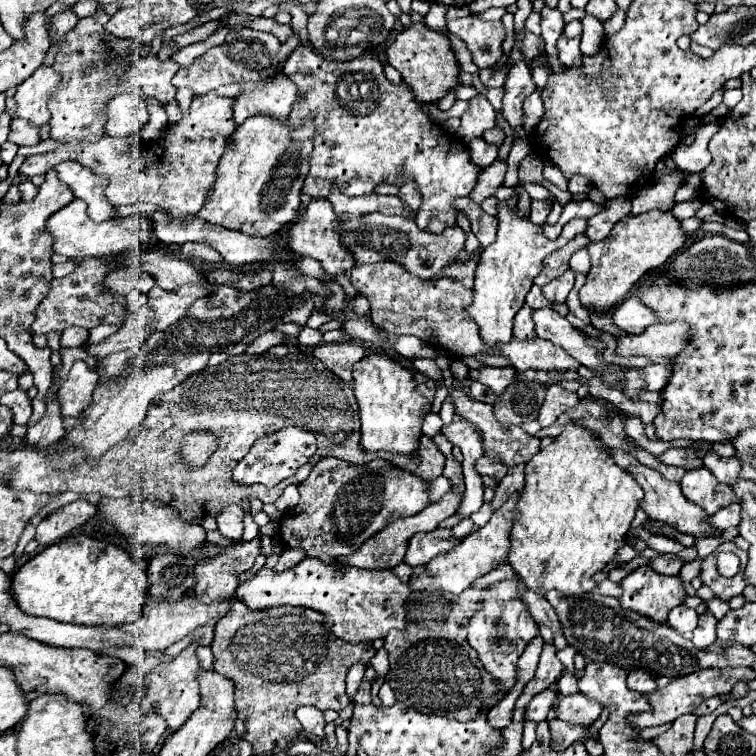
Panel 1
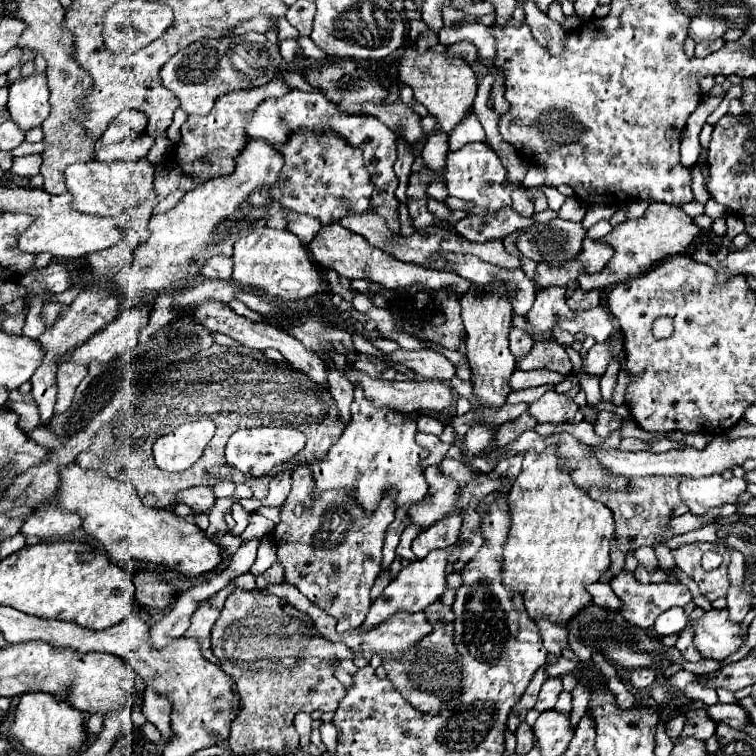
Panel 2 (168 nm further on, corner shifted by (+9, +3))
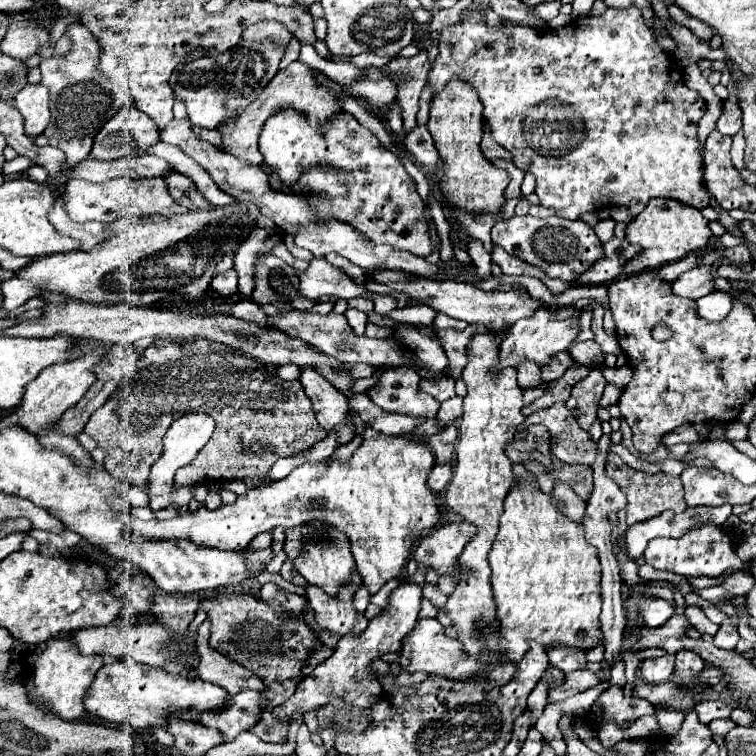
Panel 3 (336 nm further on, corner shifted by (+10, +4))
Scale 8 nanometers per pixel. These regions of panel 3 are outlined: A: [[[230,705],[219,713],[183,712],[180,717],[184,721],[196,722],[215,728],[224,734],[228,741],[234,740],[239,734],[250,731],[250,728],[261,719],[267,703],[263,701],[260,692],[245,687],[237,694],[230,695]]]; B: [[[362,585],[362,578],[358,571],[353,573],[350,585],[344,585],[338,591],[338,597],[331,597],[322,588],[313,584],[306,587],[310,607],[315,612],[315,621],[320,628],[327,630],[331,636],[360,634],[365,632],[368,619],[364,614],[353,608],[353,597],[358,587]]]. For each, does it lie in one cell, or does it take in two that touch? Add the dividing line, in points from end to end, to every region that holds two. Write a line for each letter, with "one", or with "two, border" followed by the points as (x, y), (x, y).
A: one
B: one

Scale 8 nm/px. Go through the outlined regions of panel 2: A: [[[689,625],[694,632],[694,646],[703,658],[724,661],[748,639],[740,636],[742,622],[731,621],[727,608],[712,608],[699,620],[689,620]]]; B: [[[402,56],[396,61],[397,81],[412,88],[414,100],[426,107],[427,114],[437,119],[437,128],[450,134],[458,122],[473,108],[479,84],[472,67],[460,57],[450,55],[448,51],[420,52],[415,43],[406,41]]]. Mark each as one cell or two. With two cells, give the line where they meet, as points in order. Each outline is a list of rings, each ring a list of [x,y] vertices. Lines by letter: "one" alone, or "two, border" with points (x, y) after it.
A: one
B: one

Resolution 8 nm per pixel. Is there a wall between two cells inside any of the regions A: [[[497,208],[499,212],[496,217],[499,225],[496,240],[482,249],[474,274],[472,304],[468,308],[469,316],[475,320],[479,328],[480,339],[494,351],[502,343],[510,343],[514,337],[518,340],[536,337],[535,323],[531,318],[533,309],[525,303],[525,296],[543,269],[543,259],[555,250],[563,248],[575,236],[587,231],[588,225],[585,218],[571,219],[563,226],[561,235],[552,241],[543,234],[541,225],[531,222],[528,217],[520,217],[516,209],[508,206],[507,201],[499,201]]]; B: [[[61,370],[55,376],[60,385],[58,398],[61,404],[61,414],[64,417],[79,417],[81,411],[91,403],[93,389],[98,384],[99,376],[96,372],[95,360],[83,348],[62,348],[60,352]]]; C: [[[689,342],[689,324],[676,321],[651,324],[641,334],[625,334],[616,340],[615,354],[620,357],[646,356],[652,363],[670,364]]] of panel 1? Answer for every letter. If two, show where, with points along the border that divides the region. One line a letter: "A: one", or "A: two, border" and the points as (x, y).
A: two, border (525, 303), (514, 315), (512, 325), (512, 334), (514, 336)
B: two, border (94, 369), (82, 359), (77, 359), (70, 366), (66, 378), (59, 384)
C: one

